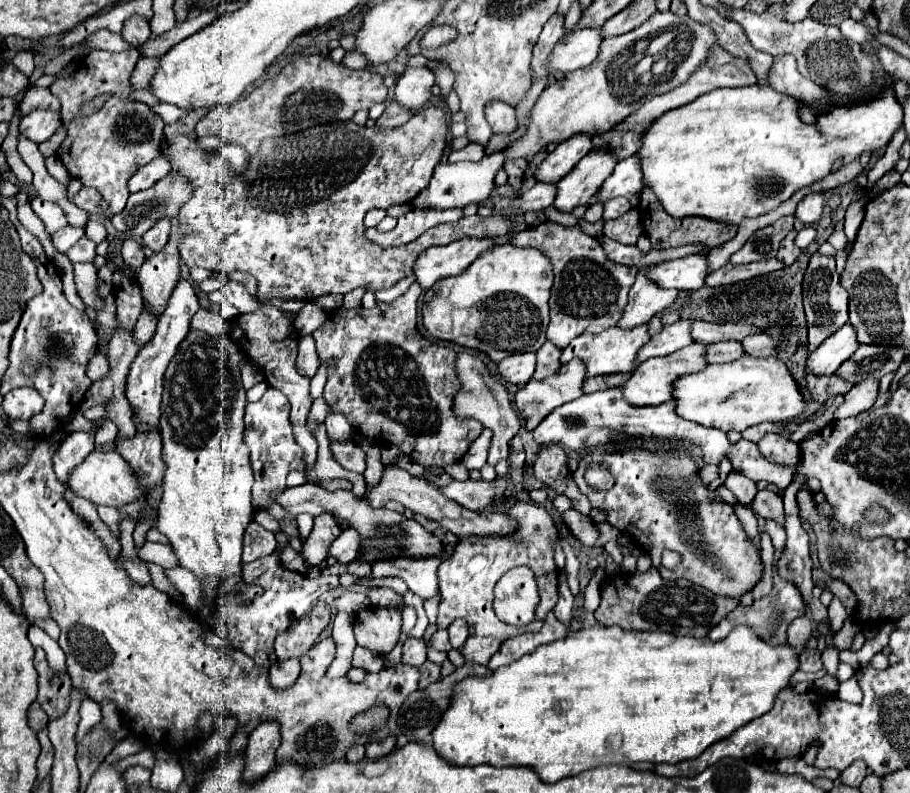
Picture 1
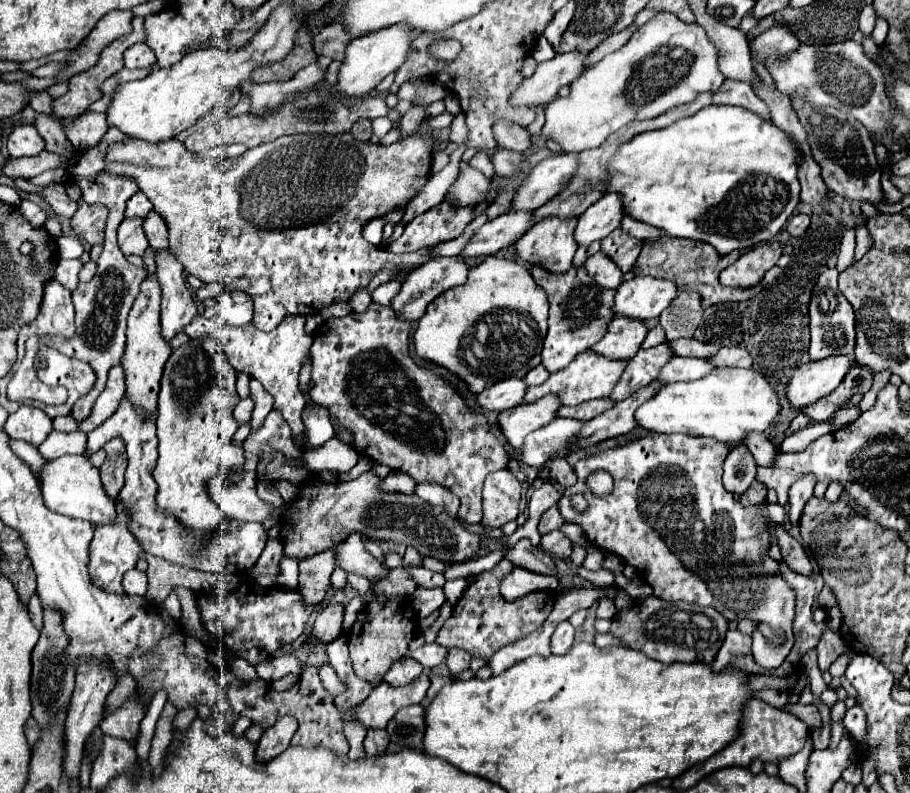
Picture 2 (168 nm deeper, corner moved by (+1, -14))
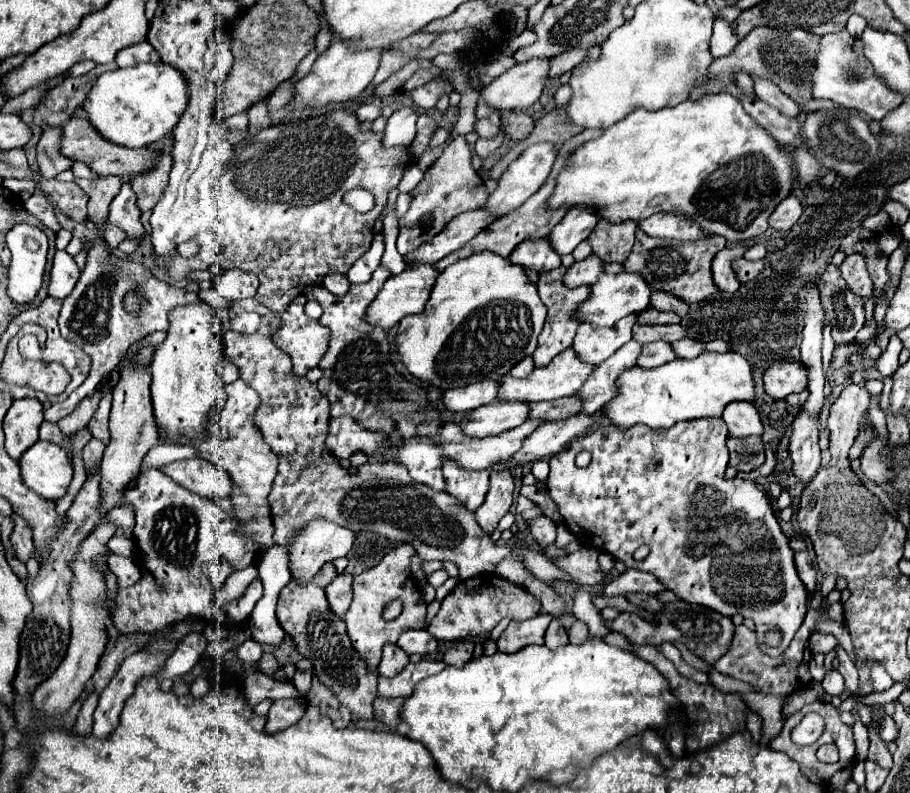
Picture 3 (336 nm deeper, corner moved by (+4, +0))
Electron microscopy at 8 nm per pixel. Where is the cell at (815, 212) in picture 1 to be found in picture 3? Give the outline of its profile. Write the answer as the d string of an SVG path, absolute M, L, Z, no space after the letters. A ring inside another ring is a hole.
M790 195L774 209L774 213L770 217L770 227L780 229L780 231L792 229L792 225L800 219L800 215L802 215L802 203L798 197Z

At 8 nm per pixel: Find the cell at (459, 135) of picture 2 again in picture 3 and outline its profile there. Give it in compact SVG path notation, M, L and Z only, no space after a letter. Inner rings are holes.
M454 135L452 141L444 147L444 153L440 155L440 159L426 171L426 177L430 179L432 187L426 193L416 195L410 203L408 213L400 219L400 235L398 235L396 247L402 255L406 255L406 253L418 249L422 243L430 241L460 213L480 209L486 203L488 195L486 195L484 181L472 169L470 157L472 157L472 153L466 145L466 139L462 135Z

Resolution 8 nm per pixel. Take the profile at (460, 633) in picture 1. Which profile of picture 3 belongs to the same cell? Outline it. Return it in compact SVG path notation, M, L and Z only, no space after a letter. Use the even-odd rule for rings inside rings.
M458 641L458 643L450 645L448 651L444 653L444 663L454 665L454 667L462 667L466 661L472 659L472 651L474 651L472 641Z

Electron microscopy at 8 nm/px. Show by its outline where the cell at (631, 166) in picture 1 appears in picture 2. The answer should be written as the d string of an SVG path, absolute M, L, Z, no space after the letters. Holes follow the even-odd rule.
M605 193L579 217L573 237L579 247L589 247L593 241L601 241L613 229L617 229L621 225L621 219L623 219L621 195Z

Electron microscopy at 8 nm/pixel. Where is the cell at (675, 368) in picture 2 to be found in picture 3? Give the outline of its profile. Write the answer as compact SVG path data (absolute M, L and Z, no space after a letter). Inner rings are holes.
M654 341L654 343L646 343L644 345L644 353L638 357L638 365L644 369L654 369L660 367L664 363L674 361L678 355L674 353L672 345L666 341Z

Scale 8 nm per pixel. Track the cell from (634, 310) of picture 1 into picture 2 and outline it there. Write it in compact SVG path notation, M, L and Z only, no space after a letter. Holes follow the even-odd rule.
M615 317L607 325L607 333L603 335L603 339L591 345L589 351L595 351L605 359L615 359L615 361L631 359L639 351L645 335L647 327L643 321L629 321L625 317Z

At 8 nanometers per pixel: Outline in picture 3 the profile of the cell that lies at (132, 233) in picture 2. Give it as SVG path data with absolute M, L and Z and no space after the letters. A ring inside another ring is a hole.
M108 223L108 225L106 225L104 239L106 239L108 247L116 249L116 247L118 247L118 245L124 241L124 237L126 237L126 233L124 233L120 227L116 227L116 225L112 225L112 223Z

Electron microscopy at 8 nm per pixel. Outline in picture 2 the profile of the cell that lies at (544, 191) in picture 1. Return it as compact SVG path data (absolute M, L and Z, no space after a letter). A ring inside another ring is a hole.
M509 211L493 221L487 221L479 227L469 243L463 247L459 257L479 257L479 255L495 255L499 249L513 245L529 227L533 225L531 211Z

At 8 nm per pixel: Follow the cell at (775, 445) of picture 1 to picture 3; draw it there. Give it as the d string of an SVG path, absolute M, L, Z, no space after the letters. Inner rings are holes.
M734 401L724 409L724 423L728 425L728 431L732 437L762 437L762 421L756 411L756 407L748 401Z

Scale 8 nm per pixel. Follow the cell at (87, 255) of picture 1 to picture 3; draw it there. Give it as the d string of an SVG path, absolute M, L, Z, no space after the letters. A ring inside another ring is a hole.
M56 251L52 261L52 271L50 271L48 295L56 299L64 299L74 289L78 275L80 275L80 269L76 261L66 251Z

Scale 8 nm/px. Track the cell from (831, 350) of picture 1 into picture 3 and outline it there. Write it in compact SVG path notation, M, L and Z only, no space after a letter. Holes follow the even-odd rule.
M780 361L764 373L764 389L774 399L786 399L790 393L800 393L808 387L808 367L800 361Z

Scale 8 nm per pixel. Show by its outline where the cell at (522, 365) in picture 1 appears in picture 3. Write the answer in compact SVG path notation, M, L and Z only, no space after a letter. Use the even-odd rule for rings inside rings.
M476 381L472 385L466 387L456 387L456 389L448 389L444 391L444 405L452 411L472 411L476 407L488 405L498 397L500 391L500 383L498 381Z

